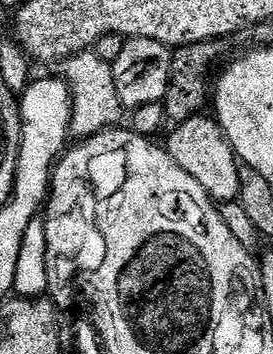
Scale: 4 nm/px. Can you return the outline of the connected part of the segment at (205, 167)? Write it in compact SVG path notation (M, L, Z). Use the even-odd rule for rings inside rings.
M199 114L181 121L175 128L178 129L164 140L164 147L172 158L172 162L176 162L180 170L192 174L192 178L196 178L196 182L204 186L206 195L211 201L219 205L237 201L240 190L240 174L238 173L240 164L235 157L234 147L227 142L226 135L222 133L222 127L218 125L217 119L210 114Z

